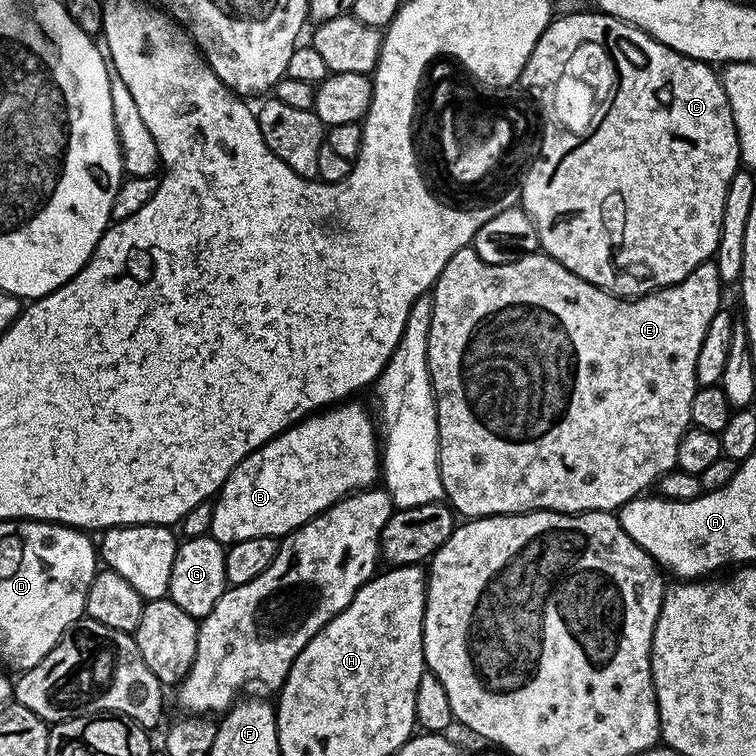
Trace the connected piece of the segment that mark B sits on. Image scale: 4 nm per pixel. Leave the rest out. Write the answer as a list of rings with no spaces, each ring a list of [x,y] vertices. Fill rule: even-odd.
[[[341,402],[323,409],[319,414],[305,416],[270,442],[254,450],[242,462],[238,462],[212,504],[211,536],[225,546],[242,542],[246,538],[283,538],[337,504],[342,497],[373,487],[382,472],[378,428],[374,423],[373,413],[371,416],[362,405],[352,403],[356,402]]]

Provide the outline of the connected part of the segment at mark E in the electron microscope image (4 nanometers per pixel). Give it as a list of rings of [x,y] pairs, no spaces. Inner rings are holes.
[[[469,246],[458,250],[436,279],[430,293],[432,317],[430,318],[430,342],[428,343],[428,369],[432,389],[436,395],[436,417],[440,439],[440,473],[444,487],[444,500],[461,517],[506,516],[517,512],[610,512],[615,513],[648,488],[660,477],[676,468],[680,439],[688,431],[690,402],[698,387],[696,367],[698,350],[702,350],[702,338],[710,330],[714,314],[721,311],[720,275],[714,262],[697,266],[682,282],[669,288],[645,291],[637,300],[623,296],[611,296],[606,290],[578,278],[566,266],[552,256],[537,250],[519,260],[507,264],[487,264],[478,258],[476,249]]]

